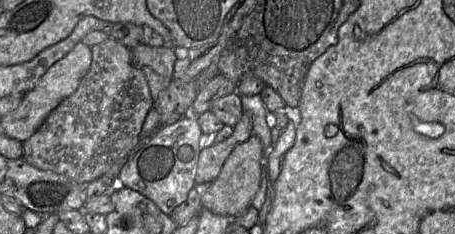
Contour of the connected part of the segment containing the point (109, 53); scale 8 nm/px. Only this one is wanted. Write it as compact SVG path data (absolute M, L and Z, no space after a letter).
M111 38L90 48L92 62L76 91L48 115L29 139L22 142L22 158L28 164L40 170L64 175L79 184L87 184L105 175L115 164L125 163L142 147L142 126L149 110L154 106L146 77L133 65L130 49Z

